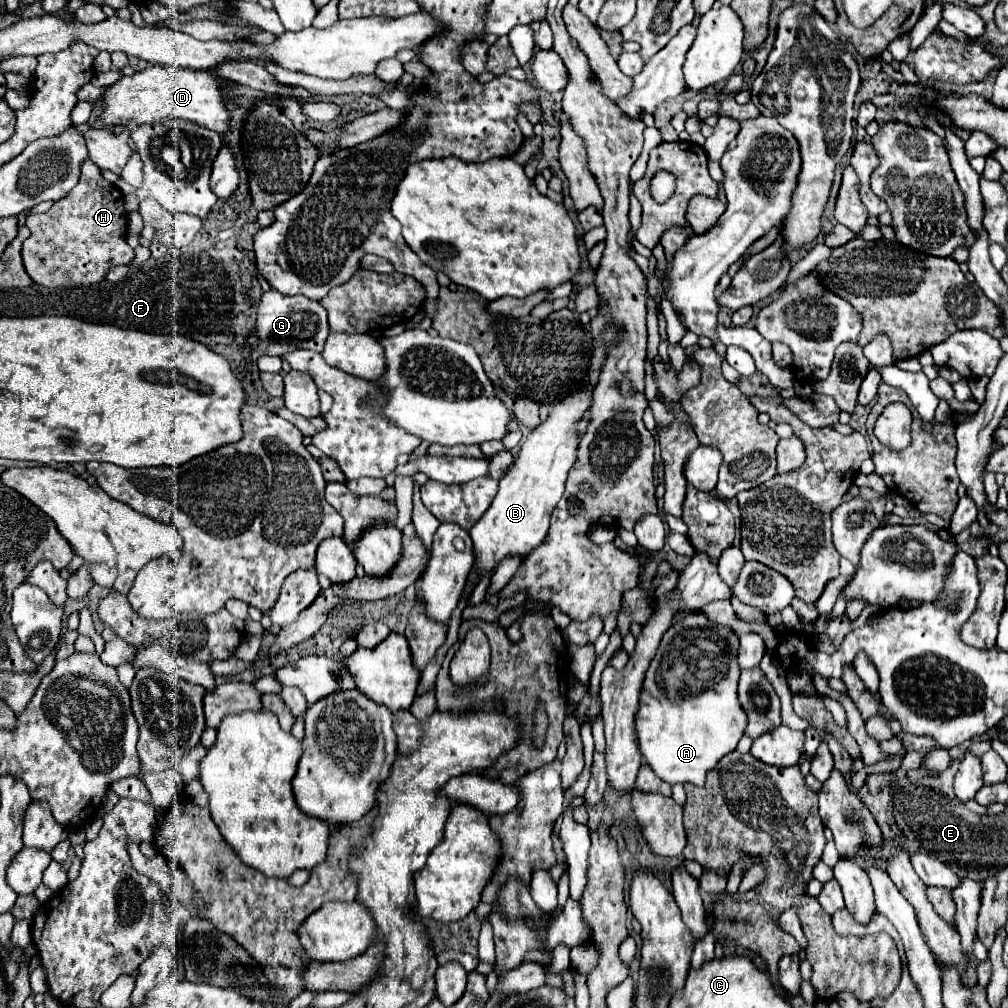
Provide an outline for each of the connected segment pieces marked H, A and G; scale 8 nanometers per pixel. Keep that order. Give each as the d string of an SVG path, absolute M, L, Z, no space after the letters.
M87 158L81 164L77 186L43 214L29 214L31 236L23 244L23 264L35 284L45 288L69 288L99 284L111 266L131 264L133 250L127 244L127 212L121 190L107 182Z
M735 660L727 662L727 672L721 676L719 682L713 684L713 688L707 688L693 698L669 700L665 696L665 708L663 690L655 682L657 678L645 676L639 710L635 716L635 732L643 760L661 780L669 784L691 782L703 786L705 772L715 768L725 754L733 752L739 738L743 736L747 716L737 700L739 666Z
M269 290L263 294L261 302L259 302L259 310L257 310L257 332L261 338L259 350L255 352L255 356L259 354L271 354L271 356L281 356L283 352L291 352L295 348L307 348L307 350L315 350L321 352L323 344L327 340L329 334L329 326L327 326L327 312L323 310L323 306L315 300L309 300L305 296L283 296L277 290Z

